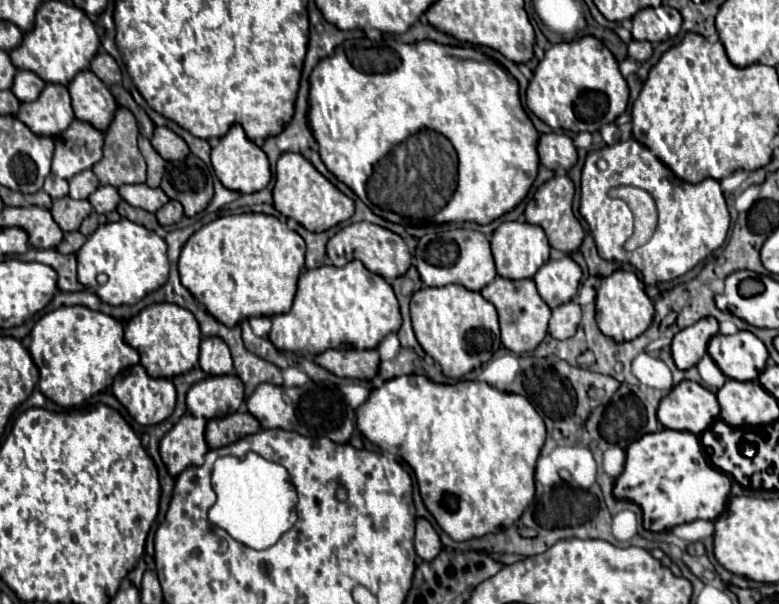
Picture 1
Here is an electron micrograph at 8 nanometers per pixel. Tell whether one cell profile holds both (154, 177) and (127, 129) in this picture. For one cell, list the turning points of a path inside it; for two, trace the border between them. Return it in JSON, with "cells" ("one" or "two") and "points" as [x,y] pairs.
{"cells":"two","points":[[140,135],[138,137],[138,147],[141,151],[141,154],[143,155],[143,158],[146,160],[146,183]]}

